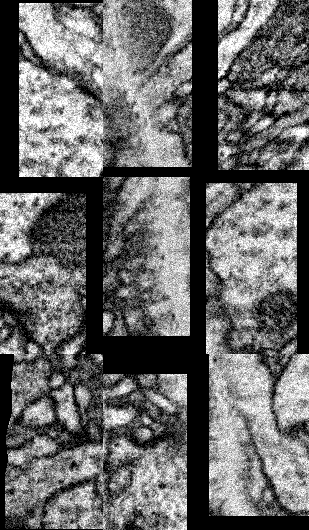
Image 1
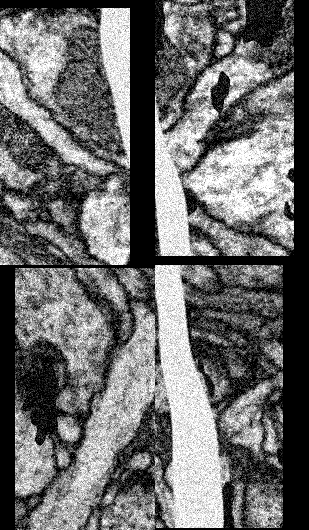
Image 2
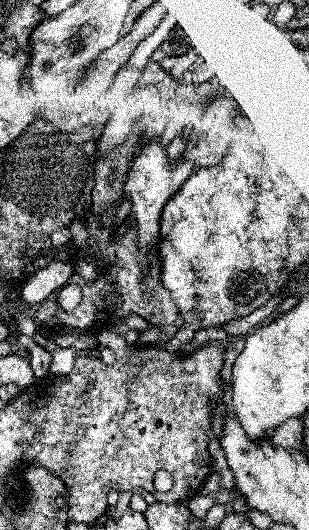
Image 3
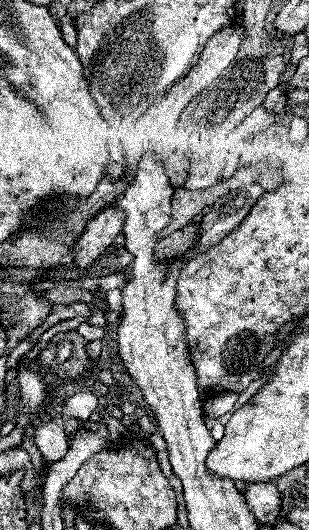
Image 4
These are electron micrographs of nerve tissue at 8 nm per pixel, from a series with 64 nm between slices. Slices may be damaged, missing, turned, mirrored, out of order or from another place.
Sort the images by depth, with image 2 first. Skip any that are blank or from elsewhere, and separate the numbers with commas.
2, 4, 1, 3

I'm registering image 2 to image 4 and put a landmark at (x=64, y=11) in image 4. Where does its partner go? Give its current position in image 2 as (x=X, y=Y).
(x=224, y=27)

